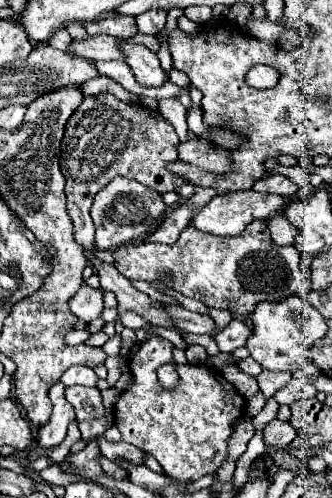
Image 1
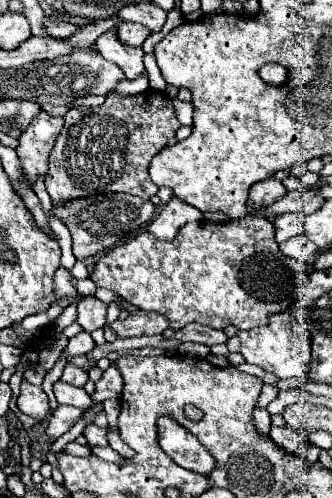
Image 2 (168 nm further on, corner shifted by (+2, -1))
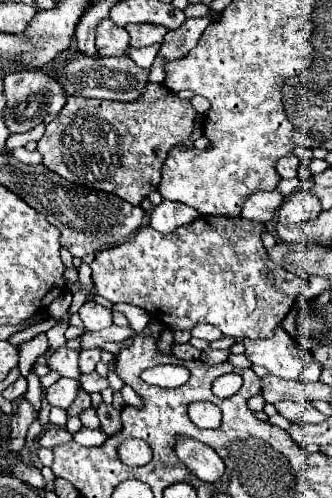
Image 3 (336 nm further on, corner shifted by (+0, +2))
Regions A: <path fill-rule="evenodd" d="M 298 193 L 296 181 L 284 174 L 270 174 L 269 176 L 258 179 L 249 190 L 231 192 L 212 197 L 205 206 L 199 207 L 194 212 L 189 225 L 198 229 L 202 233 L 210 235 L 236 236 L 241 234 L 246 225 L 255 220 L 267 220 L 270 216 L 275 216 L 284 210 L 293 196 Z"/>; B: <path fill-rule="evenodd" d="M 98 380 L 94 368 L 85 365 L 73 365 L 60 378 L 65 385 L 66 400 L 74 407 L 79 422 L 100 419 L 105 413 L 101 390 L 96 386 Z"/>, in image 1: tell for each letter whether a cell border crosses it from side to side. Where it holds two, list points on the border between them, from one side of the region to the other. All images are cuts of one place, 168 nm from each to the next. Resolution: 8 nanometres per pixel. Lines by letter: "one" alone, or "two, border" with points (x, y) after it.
A: two, border (251, 188), (262, 192), (279, 194), (291, 199)
B: two, border (95, 386), (74, 384), (65, 388)

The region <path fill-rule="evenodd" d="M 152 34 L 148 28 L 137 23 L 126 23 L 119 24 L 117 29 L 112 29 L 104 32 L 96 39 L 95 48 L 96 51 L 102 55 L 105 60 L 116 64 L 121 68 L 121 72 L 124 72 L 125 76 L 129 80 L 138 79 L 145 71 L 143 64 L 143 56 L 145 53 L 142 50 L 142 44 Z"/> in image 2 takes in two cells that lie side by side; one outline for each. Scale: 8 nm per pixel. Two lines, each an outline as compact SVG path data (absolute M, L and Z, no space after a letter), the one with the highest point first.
M123 22L117 27L117 36L122 43L133 46L142 47L144 41L152 34L148 28L137 23Z
M117 29L104 32L96 39L96 51L105 60L116 64L129 80L138 79L145 71L142 47L128 46L117 36Z

